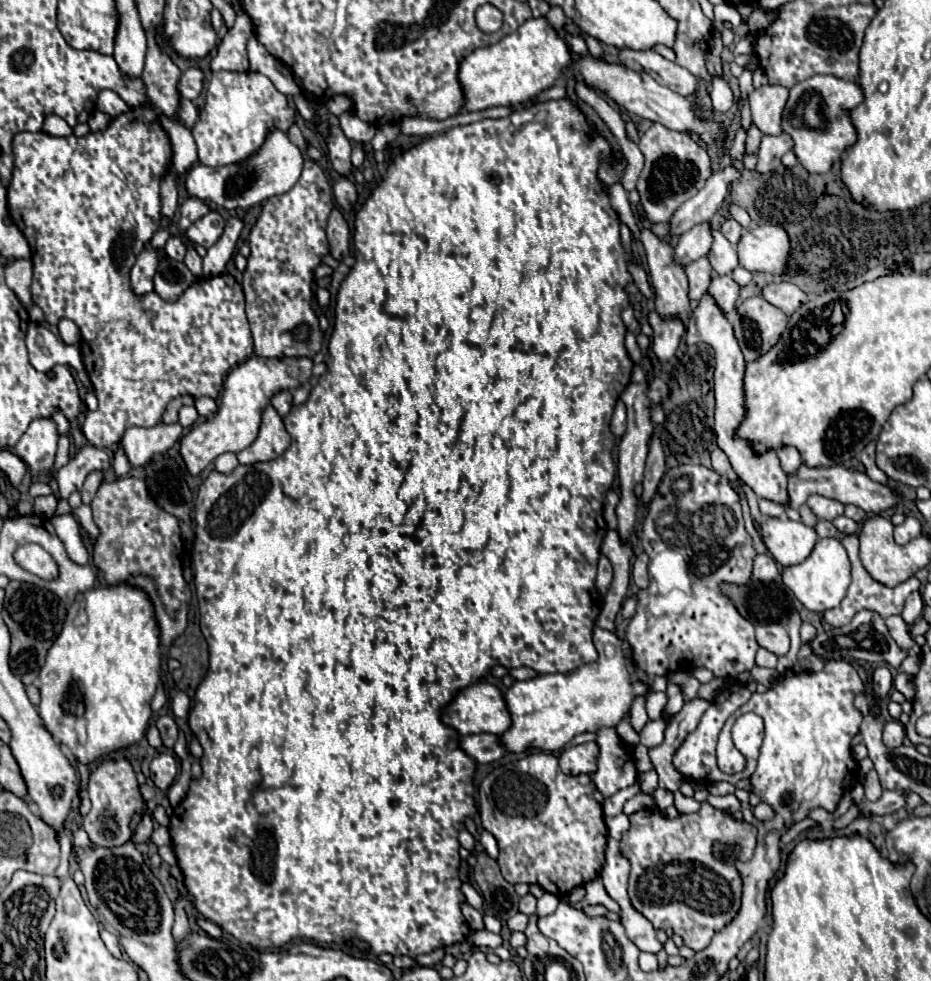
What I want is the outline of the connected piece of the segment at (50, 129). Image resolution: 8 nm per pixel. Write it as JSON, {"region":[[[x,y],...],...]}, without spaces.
{"region":[[[48,114],[46,120],[44,120],[42,130],[46,134],[52,134],[52,136],[66,136],[66,122],[56,114]]]}

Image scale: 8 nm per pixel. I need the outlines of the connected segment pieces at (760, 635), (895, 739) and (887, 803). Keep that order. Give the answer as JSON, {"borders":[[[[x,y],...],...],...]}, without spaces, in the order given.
{"borders":[[[[778,622],[756,626],[756,640],[762,648],[774,652],[776,656],[784,656],[790,650],[790,638],[786,628]]],[[[888,720],[884,726],[884,744],[888,744],[888,748],[898,748],[904,740],[906,732],[904,726],[898,720]]],[[[884,790],[884,794],[880,796],[878,802],[868,802],[864,800],[860,804],[860,812],[862,814],[892,814],[892,812],[902,812],[906,810],[906,798],[900,790]]]]}

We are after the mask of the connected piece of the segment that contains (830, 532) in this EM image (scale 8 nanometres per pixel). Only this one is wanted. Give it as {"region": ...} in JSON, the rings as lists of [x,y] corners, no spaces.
{"region":[[[818,520],[818,522],[816,522],[816,526],[814,526],[814,530],[818,532],[818,536],[820,536],[820,538],[838,536],[838,532],[836,532],[834,524],[832,524],[832,522],[828,522],[828,520]]]}

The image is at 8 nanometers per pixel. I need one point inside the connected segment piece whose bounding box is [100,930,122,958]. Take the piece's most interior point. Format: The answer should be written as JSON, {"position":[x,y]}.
{"position":[110,940]}

